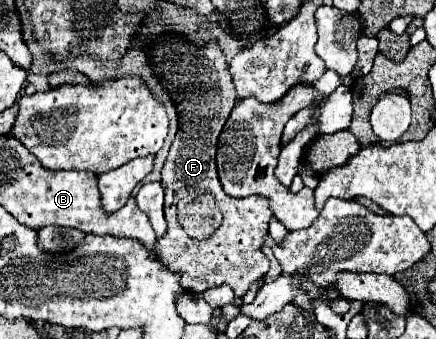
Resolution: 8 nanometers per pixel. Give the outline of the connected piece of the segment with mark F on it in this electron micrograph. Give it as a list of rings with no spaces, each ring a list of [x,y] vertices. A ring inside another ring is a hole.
[[[179,35],[159,37],[149,53],[153,59],[153,69],[163,79],[163,85],[169,89],[179,113],[179,131],[169,149],[169,157],[163,165],[163,181],[161,181],[165,189],[165,219],[169,223],[169,229],[165,237],[157,239],[157,253],[171,273],[181,273],[183,289],[203,293],[211,287],[229,285],[237,297],[243,297],[251,289],[251,285],[263,279],[265,273],[269,271],[269,259],[263,255],[261,245],[267,235],[271,209],[269,209],[269,199],[263,199],[261,195],[251,195],[245,199],[229,197],[223,191],[217,177],[217,167],[215,167],[217,137],[225,125],[225,119],[229,117],[231,109],[237,103],[235,87],[225,63],[225,55],[217,43],[199,49]]]

